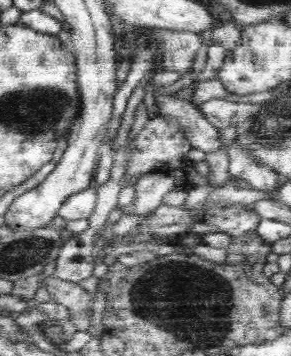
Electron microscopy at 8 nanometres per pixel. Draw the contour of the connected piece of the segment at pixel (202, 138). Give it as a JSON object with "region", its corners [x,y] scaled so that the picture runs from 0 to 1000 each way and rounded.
{"region":[[[536,250],[536,278],[553,287],[553,315],[577,315],[588,326],[612,326],[636,346],[636,371],[649,379],[649,399],[704,430],[742,427],[756,410],[749,360],[711,340],[694,312],[670,292],[632,289],[591,278],[591,267],[553,267]]]}

